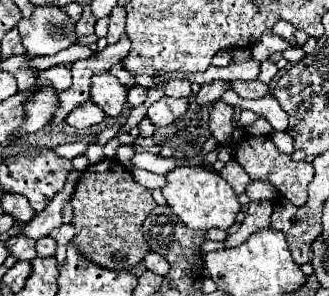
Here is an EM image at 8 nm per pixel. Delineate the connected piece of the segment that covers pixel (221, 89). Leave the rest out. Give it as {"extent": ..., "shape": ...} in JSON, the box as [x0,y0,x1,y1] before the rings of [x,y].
{"extent":[196,80,230,104],"shape":[[[214,80],[214,82],[204,84],[200,88],[200,92],[196,94],[196,100],[198,100],[198,104],[208,104],[208,102],[218,100],[226,90],[230,90],[230,82],[226,82],[226,80]]]}

